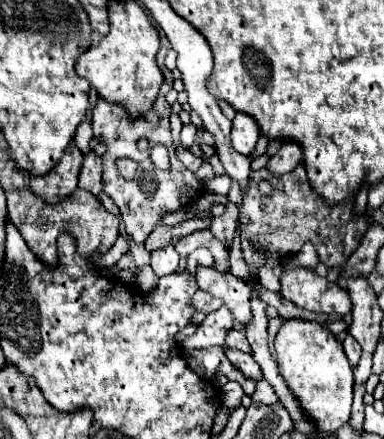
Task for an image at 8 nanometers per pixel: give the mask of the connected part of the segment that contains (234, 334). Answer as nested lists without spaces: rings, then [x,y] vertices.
[[[237,329],[229,331],[229,335],[227,335],[227,339],[225,339],[225,345],[227,345],[227,347],[241,349],[241,351],[245,351],[245,353],[251,353],[251,347],[249,347],[249,343],[247,343],[247,337],[245,337],[241,331],[237,331]]]

